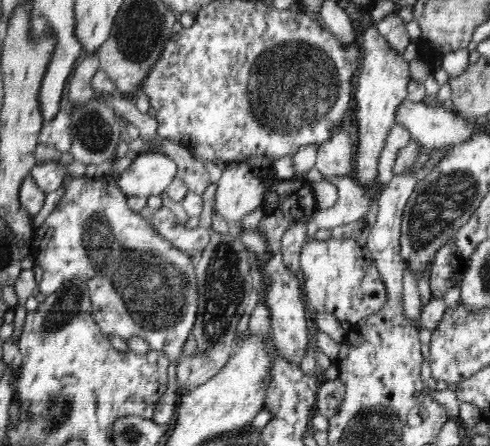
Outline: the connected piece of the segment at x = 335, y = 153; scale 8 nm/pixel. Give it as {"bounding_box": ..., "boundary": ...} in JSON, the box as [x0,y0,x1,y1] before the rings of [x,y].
{"bounding_box":[315,119,354,178],"boundary":[[[345,119],[333,138],[318,146],[315,168],[323,176],[348,176],[354,178],[354,158],[351,122]]]}

